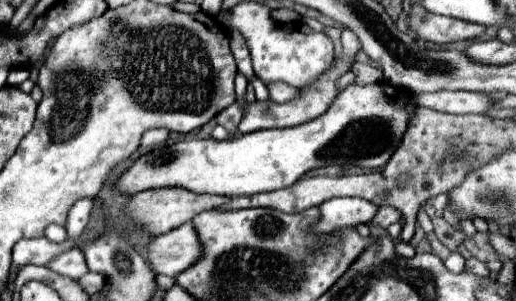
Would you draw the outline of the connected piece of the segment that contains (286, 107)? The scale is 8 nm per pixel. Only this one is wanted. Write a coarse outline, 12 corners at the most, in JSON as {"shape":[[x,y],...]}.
{"shape":[[342,30],[342,56],[294,100],[244,108],[240,134],[318,118],[338,96],[360,46]]}

